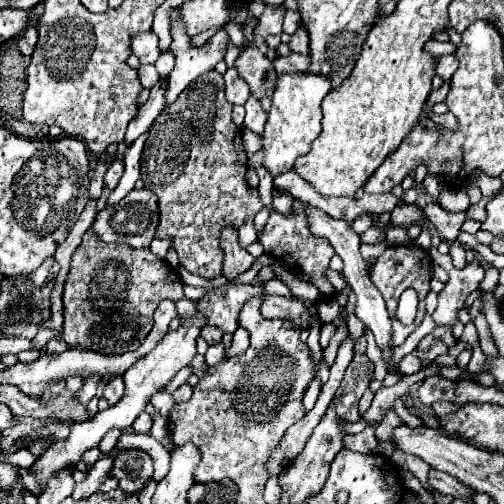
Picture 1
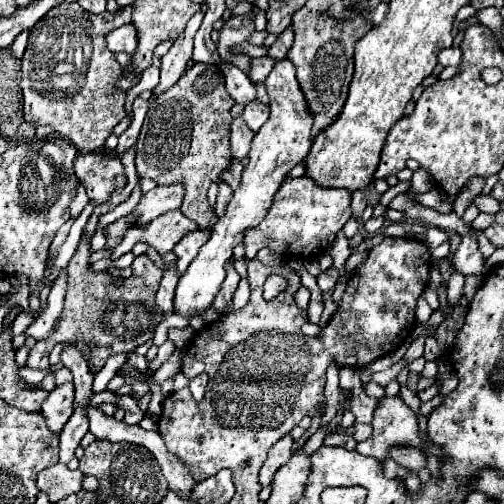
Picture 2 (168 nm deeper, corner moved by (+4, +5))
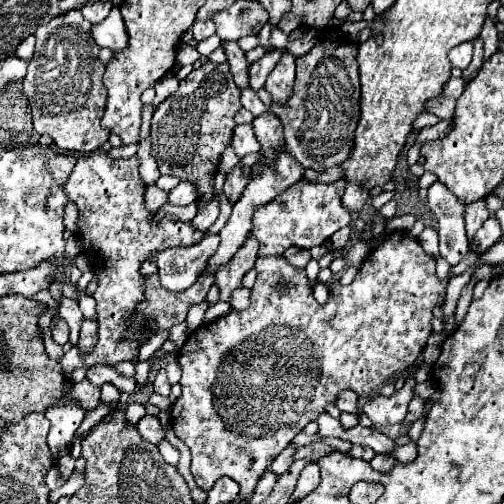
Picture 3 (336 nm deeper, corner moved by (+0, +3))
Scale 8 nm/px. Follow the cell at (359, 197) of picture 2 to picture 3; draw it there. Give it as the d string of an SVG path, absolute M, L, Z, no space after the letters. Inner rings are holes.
M348 182L346 184L346 192L342 196L342 202L348 210L360 210L364 206L364 202L368 200L368 190L364 190L360 184L356 182Z

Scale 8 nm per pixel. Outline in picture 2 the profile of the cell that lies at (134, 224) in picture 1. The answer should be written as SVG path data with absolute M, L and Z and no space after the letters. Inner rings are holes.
M180 184L176 186L156 186L150 192L142 194L140 202L138 202L138 220L136 220L136 228L144 228L148 226L152 220L156 220L158 216L170 212L170 210L178 210L184 198L184 188Z

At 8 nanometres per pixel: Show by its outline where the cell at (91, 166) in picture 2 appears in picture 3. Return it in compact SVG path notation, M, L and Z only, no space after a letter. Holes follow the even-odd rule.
M96 150L78 158L74 172L64 184L68 200L78 208L76 236L82 242L82 252L100 262L96 274L98 288L94 292L100 324L98 342L90 354L80 352L80 358L88 368L98 364L116 366L124 360L134 364L138 362L138 348L152 336L152 328L134 328L130 324L132 312L140 302L144 302L144 276L140 274L142 262L146 262L154 252L192 246L204 238L204 232L196 230L190 222L180 222L170 214L160 222L154 222L156 212L148 210L144 204L146 184L138 174L138 166L138 156L114 160L104 150ZM130 332L134 338L128 338Z

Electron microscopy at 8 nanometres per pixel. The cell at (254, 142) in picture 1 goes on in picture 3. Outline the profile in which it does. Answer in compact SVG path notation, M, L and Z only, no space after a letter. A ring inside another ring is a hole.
M240 124L234 128L232 146L240 158L246 154L252 154L252 152L260 152L260 142L254 136L252 124Z

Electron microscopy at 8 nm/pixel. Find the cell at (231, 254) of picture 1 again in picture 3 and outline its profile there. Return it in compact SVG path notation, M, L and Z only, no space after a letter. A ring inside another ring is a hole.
M234 166L228 174L226 174L226 180L224 180L224 194L230 198L230 202L236 202L238 196L242 194L242 190L246 188L248 180L252 178L252 172L254 168L252 166Z

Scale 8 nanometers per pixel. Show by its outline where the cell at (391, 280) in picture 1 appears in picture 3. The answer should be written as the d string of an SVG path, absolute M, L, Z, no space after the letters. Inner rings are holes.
M396 230L384 236L384 240L370 250L370 254L366 256L364 264L360 266L356 278L352 280L352 284L342 286L340 280L332 280L330 284L330 298L328 302L322 306L314 300L312 296L312 286L310 280L306 278L306 272L302 268L292 266L284 256L266 256L266 258L258 258L256 262L256 282L252 286L252 294L250 294L250 308L238 312L232 310L228 316L222 316L210 324L202 324L198 330L194 330L188 340L182 346L182 352L178 352L178 362L182 366L182 396L174 402L170 416L172 416L172 430L176 432L176 436L190 448L192 452L192 476L196 480L196 484L208 492L215 482L223 477L228 476L240 486L239 496L242 500L250 498L254 494L254 488L260 480L260 476L266 472L266 468L270 466L270 462L290 444L290 440L302 432L302 428L316 420L318 414L324 412L326 404L334 404L336 396L342 390L354 390L358 396L370 396L372 392L378 390L378 386L382 386L386 380L390 380L394 374L404 372L410 364L416 362L416 358L420 356L422 348L426 346L428 336L432 334L432 310L436 306L442 306L446 300L446 286L448 280L438 280L434 274L434 258L430 254L426 254L420 246L420 242L416 238L410 238L408 232L404 230Z

